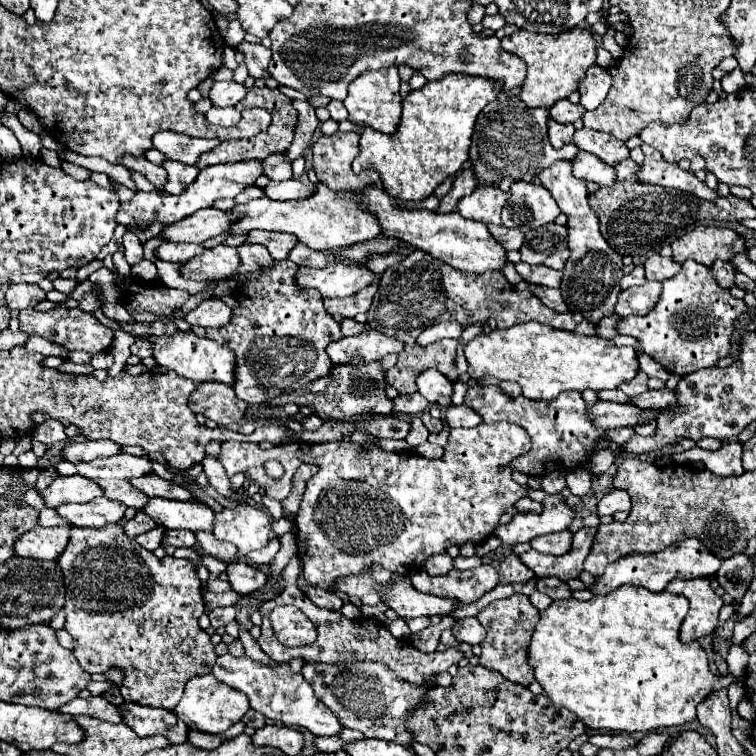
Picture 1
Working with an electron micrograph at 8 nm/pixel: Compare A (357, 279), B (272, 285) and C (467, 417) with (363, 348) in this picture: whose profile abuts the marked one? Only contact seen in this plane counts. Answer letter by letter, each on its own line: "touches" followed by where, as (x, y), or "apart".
A: apart
B: touches (326, 350)
C: apart

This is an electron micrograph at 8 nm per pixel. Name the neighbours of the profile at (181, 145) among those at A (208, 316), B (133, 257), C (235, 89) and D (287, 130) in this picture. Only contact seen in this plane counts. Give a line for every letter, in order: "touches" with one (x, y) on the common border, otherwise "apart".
A: apart
B: apart
C: apart
D: touches (206, 151)

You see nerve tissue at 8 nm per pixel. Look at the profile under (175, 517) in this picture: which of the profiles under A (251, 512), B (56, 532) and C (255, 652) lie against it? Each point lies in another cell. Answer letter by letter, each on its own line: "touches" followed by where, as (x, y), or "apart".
A: touches (213, 521)
B: apart
C: apart

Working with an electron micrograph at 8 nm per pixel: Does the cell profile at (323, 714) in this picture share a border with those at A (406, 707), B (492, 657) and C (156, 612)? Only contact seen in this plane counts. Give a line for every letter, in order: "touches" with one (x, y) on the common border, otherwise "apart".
A: touches (321, 701)
B: apart
C: touches (212, 664)

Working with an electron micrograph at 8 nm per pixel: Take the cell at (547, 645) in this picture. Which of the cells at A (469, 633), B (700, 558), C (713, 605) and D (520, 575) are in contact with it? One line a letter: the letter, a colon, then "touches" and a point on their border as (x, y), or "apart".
A: apart
B: touches (634, 585)
C: touches (684, 616)
D: apart

